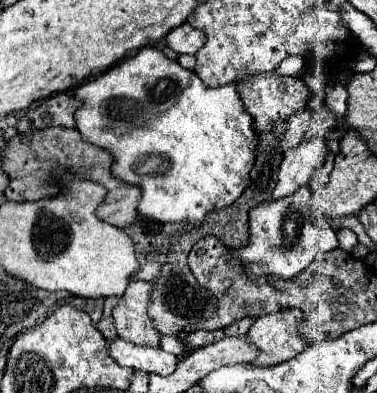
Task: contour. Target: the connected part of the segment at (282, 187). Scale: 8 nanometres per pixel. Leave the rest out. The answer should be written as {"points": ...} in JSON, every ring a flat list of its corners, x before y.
{"points":[[312,137,300,143,296,149,288,149,280,163,278,181,272,189,268,201,278,201,292,195,302,185,310,183,314,171,318,171,326,157,326,141,322,137]]}

